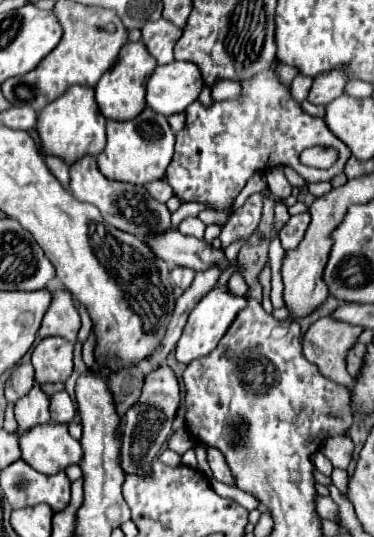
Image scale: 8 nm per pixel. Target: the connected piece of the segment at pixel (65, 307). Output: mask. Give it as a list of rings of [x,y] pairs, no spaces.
[[[56,291],[52,305],[48,307],[42,327],[38,335],[44,337],[62,337],[66,341],[76,341],[80,329],[80,319],[78,311],[74,311],[74,303],[70,299],[70,293],[66,291]]]

